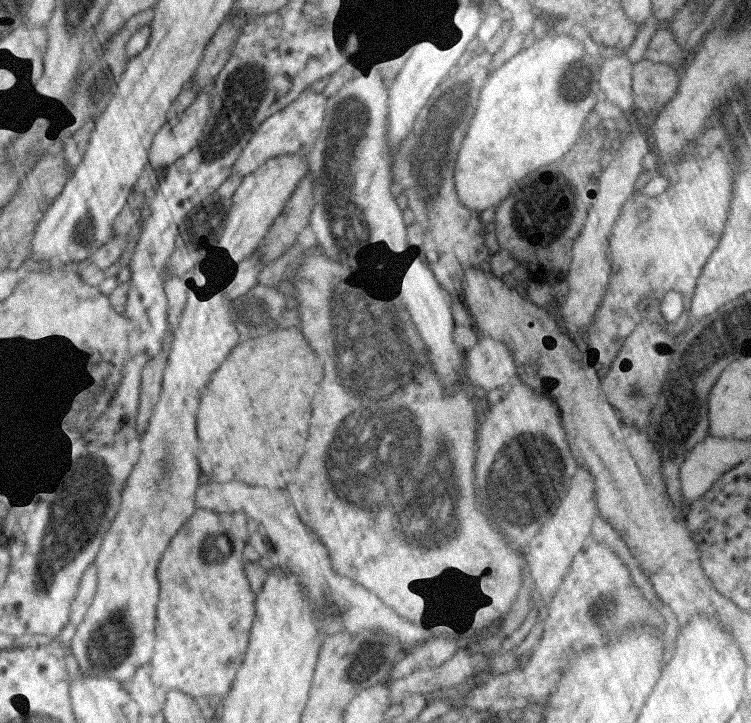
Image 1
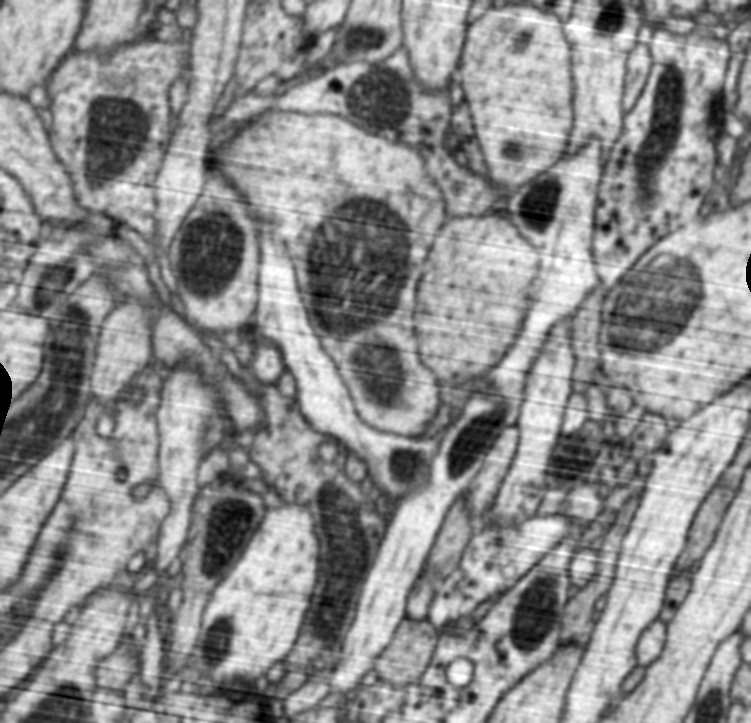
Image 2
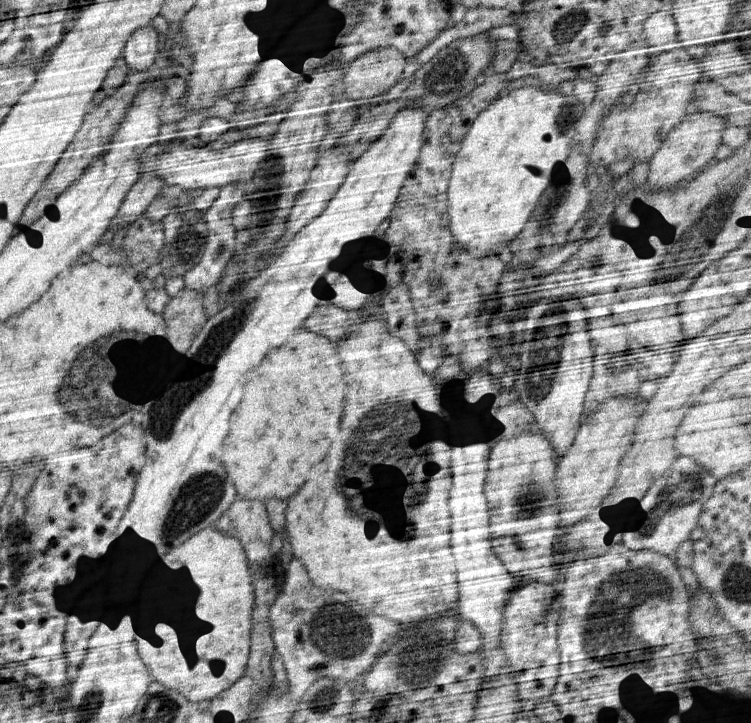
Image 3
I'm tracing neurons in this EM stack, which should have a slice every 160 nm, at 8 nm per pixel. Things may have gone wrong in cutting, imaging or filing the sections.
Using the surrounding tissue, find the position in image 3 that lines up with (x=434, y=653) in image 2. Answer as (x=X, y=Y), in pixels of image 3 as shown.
(x=354, y=65)

